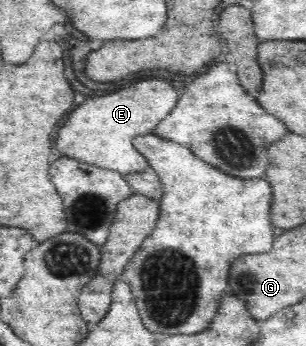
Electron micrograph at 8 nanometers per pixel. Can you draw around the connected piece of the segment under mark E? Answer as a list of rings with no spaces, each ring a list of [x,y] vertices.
[[[154,78],[136,81],[136,84],[116,94],[88,98],[68,116],[66,124],[58,130],[56,148],[70,158],[108,168],[124,176],[131,172],[148,170],[151,167],[148,159],[138,152],[133,140],[137,136],[152,133],[160,120],[172,112],[178,98],[180,94],[170,82]]]

